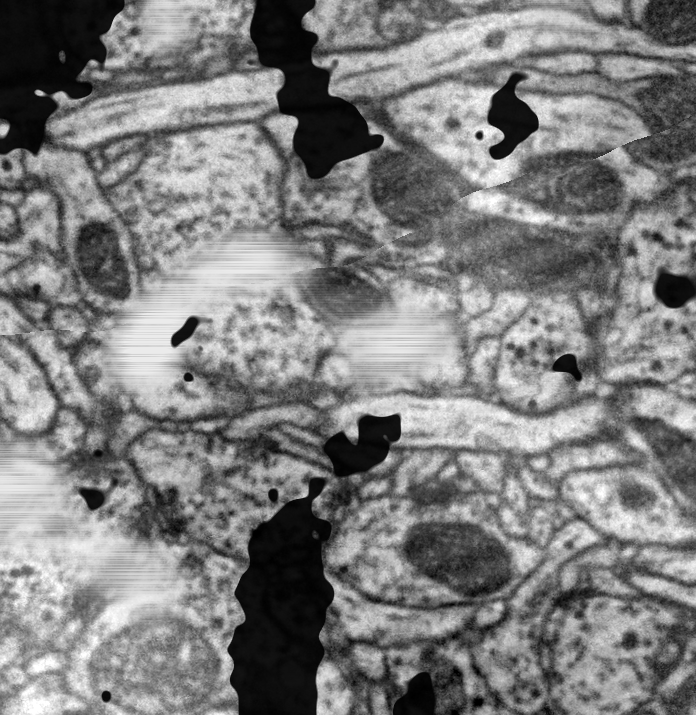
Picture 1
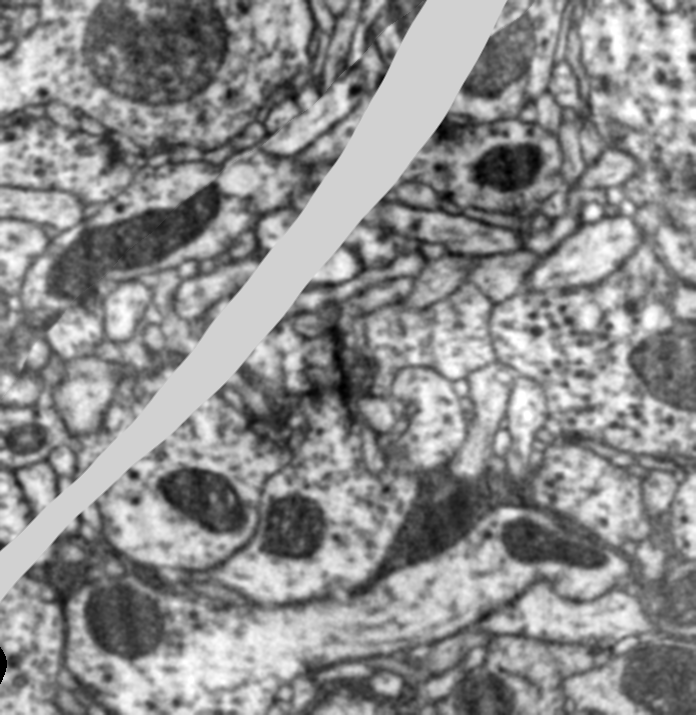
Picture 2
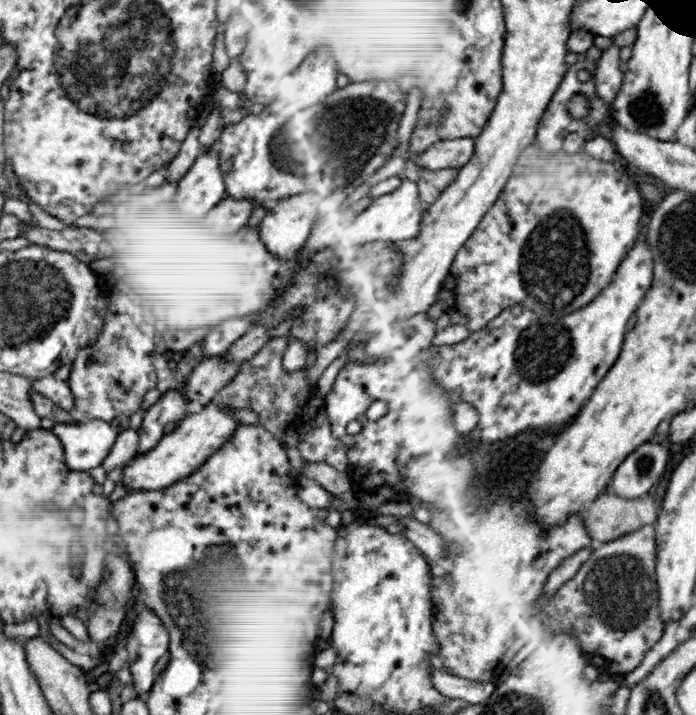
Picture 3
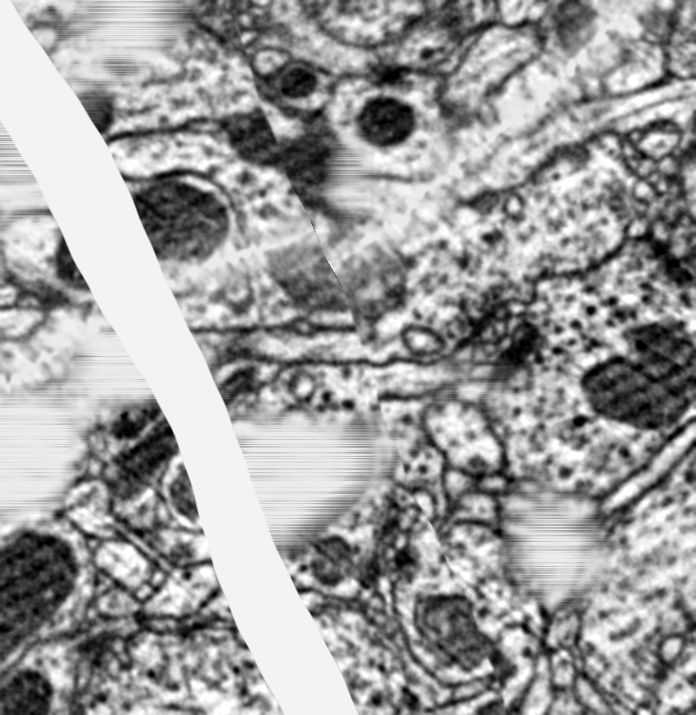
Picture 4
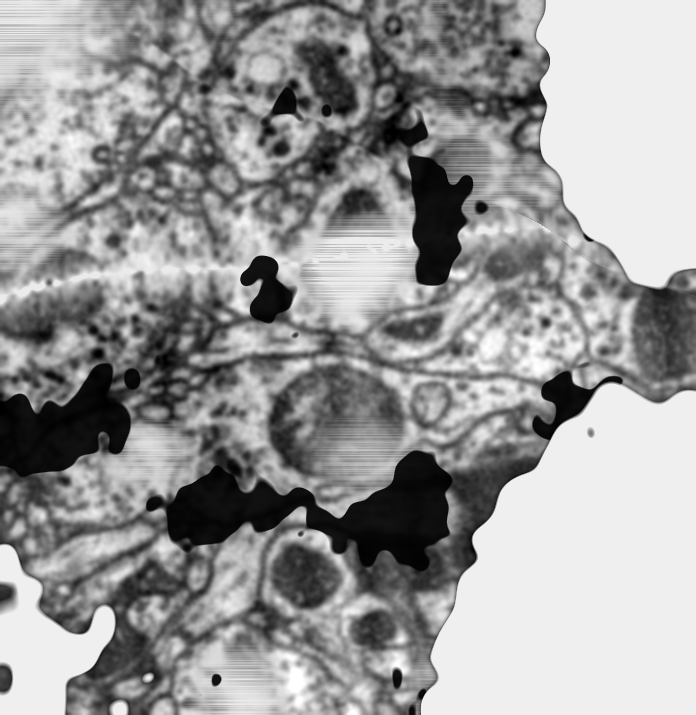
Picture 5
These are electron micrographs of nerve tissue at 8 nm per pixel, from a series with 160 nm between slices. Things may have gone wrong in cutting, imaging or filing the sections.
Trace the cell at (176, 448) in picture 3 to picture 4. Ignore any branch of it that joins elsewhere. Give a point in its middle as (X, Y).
(464, 433)

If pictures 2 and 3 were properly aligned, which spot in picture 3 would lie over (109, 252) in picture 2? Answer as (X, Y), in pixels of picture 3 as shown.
(343, 147)

